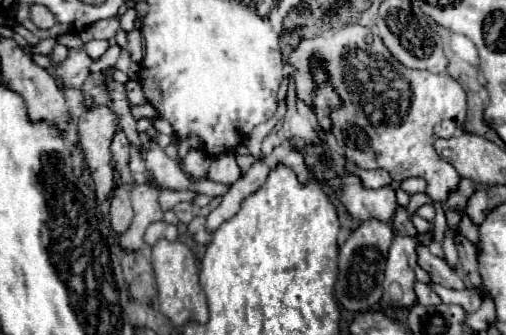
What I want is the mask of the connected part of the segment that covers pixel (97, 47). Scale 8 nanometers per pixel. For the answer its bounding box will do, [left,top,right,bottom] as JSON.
[83,41,109,57]

